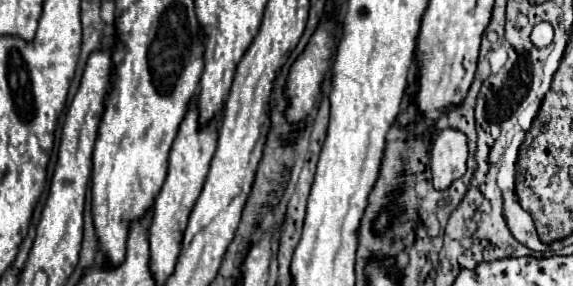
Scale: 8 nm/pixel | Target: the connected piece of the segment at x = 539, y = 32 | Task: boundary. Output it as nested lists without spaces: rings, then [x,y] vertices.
[[[539,22],[531,32],[531,40],[535,46],[549,46],[553,42],[553,26],[549,22]]]

